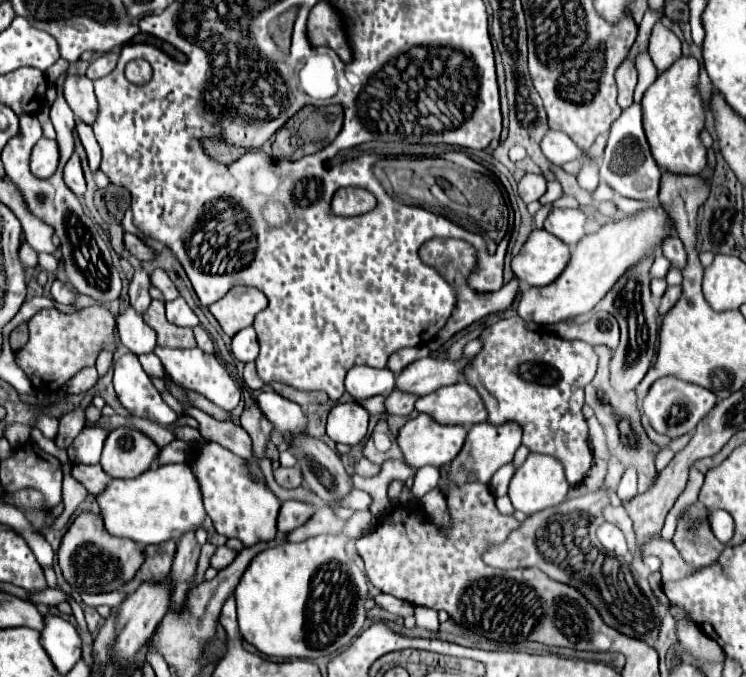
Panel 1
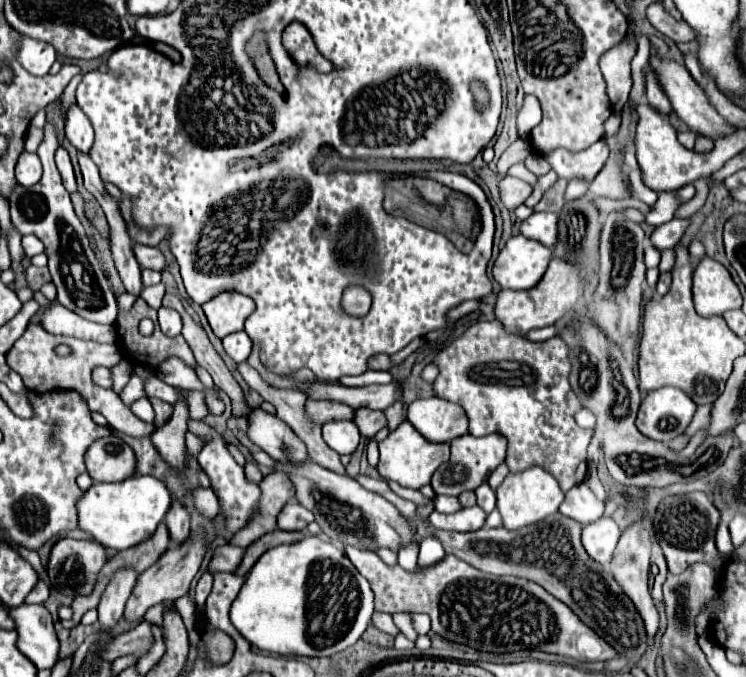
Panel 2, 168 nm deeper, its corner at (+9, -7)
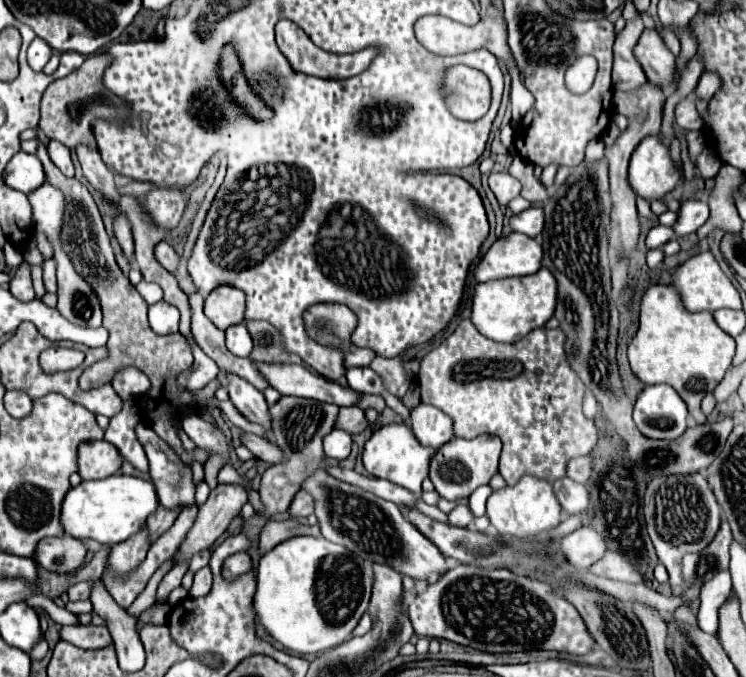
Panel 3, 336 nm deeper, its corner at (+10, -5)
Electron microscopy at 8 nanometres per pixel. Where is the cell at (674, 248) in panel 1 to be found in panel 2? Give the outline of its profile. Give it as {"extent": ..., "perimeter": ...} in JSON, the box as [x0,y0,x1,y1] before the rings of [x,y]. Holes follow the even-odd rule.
{"extent":[651,218,689,252],"perimeter":[[[673,218],[671,222],[665,222],[661,226],[657,226],[651,234],[651,244],[663,252],[663,250],[669,250],[675,246],[675,242],[681,240],[685,228],[687,228],[689,220],[687,218]]]}

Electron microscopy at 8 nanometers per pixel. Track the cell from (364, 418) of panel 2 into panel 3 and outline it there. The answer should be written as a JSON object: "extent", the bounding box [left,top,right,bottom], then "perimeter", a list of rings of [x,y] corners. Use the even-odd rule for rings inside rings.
{"extent":[334,406,366,434],"perimeter":[[[358,406],[340,408],[340,414],[338,414],[338,418],[336,418],[334,428],[340,428],[340,430],[350,432],[350,434],[360,434],[360,432],[366,428],[364,410],[360,410]]]}

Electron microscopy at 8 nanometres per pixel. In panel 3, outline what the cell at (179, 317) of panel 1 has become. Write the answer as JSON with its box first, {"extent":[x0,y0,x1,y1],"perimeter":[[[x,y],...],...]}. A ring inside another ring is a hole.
{"extent":[148,300,178,334],"perimeter":[[[164,300],[156,302],[150,306],[148,310],[148,320],[150,320],[150,328],[156,334],[172,334],[178,332],[178,310],[172,304],[166,304]]]}

